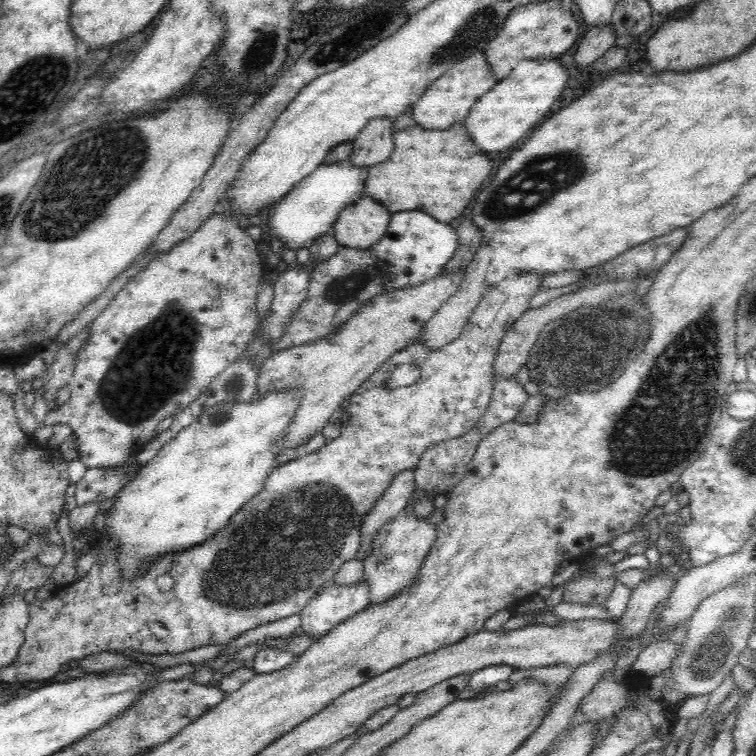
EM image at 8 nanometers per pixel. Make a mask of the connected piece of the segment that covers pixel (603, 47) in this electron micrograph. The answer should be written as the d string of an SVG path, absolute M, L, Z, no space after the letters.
M612 25L592 26L584 38L580 40L576 54L574 54L574 66L576 68L592 67L593 60L600 58L610 48L615 46L617 36L614 36Z

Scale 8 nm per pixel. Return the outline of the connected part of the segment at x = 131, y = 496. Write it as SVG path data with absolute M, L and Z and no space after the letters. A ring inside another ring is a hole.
M292 390L254 396L250 402L236 403L234 406L228 403L213 404L138 470L119 492L118 500L106 520L108 536L120 538L114 563L120 564L123 582L142 578L163 556L179 554L212 539L242 505L261 492L269 473L275 469L274 460L280 454L275 442L281 437L285 426L294 420L298 403L300 400Z

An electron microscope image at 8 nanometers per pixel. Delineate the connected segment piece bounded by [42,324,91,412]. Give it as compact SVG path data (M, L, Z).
M84 326L78 334L74 334L66 344L58 346L58 352L52 364L49 365L43 378L44 400L48 406L49 412L56 410L56 396L58 390L67 385L67 382L72 378L75 356L77 352L87 343L85 340L89 337L89 326Z

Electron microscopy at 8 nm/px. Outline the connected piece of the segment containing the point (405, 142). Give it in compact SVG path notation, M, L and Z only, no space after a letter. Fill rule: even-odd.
M463 123L453 124L449 129L426 130L415 125L398 130L392 136L392 155L368 168L364 194L392 215L402 210L422 210L444 223L458 218L494 168L484 152L476 152L468 144L464 132Z

